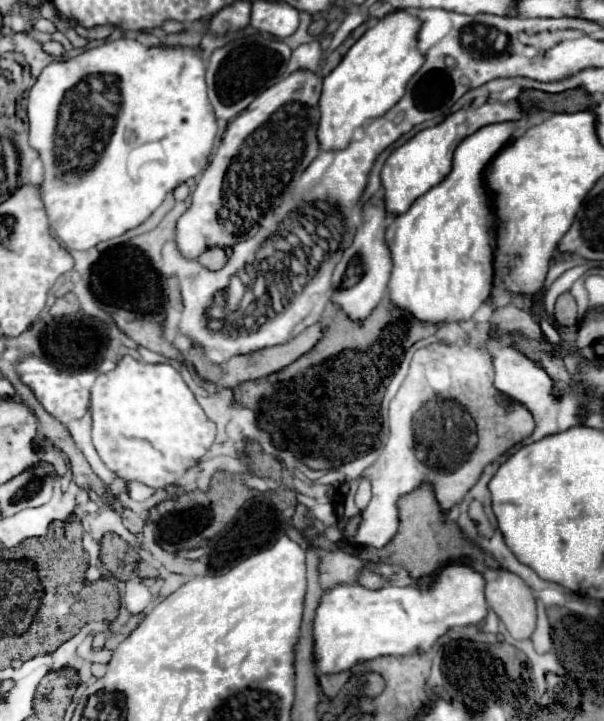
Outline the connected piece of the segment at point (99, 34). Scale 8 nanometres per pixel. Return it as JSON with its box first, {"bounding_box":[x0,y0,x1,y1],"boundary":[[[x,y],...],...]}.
{"bounding_box":[74,22,114,40],"boundary":[[[74,22],[74,30],[88,38],[88,40],[106,40],[110,36],[110,32],[114,30],[114,26],[94,26],[94,28],[84,28],[80,22]]]}

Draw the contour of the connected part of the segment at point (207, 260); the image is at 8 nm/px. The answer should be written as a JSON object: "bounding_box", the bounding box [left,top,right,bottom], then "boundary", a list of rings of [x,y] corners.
{"bounding_box":[200,246,226,270],"boundary":[[[220,246],[206,248],[206,250],[200,254],[200,262],[202,262],[202,266],[206,266],[206,268],[210,268],[210,270],[220,270],[220,268],[226,264],[226,250],[220,248]]]}

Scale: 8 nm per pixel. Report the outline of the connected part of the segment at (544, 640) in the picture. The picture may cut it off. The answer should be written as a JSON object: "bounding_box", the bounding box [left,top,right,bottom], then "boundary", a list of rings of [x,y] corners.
{"bounding_box":[532,602,552,652],"boundary":[[[538,602],[538,608],[540,608],[540,618],[538,618],[538,626],[532,634],[532,642],[534,642],[534,648],[536,652],[548,652],[552,650],[552,638],[550,638],[550,624],[548,624],[548,618],[544,614],[544,604]]]}

